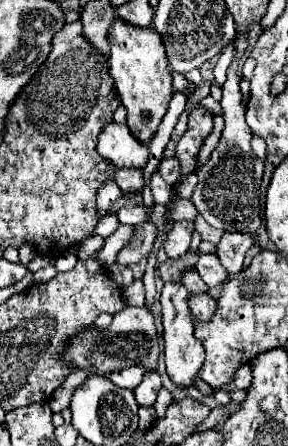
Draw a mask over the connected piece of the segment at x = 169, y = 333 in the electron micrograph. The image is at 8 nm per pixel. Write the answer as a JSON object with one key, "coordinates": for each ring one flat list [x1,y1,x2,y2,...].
{"coordinates":[[165,283,163,291,161,291,161,299,159,299,161,305,163,305,163,327,165,327,163,339,165,339,167,375,171,377,173,383,183,385,183,387,193,385,193,381,195,381,195,377,199,373,199,367,203,365,203,359,205,359,203,345,193,335,195,323,191,319,191,311,189,311,189,305,187,305,189,295,191,293,183,287,183,283]]}

